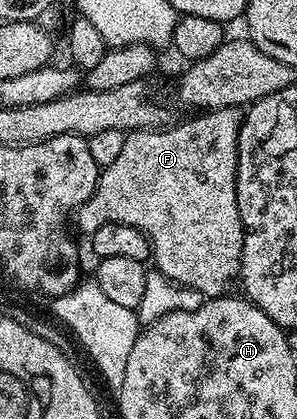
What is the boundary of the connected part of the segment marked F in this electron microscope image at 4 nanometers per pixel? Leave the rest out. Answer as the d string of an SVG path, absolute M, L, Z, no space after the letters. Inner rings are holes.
M218 108L193 116L196 116L193 120L188 120L185 124L178 125L177 128L168 128L169 126L161 127L159 130L142 128L127 133L122 142L122 150L118 153L117 160L110 162L110 166L102 169L94 194L81 208L76 209L74 224L77 224L84 231L84 234L90 234L94 230L98 230L98 226L106 226L107 224L125 224L126 226L134 226L138 230L142 230L142 234L148 236L148 241L152 247L150 260L151 263L156 263L153 264L155 271L161 272L163 276L170 278L176 284L198 290L205 298L215 298L225 295L231 289L228 287L234 284L234 281L240 275L244 231L242 230L242 218L238 214L236 167L238 166L238 134L244 121L244 112L238 108Z

